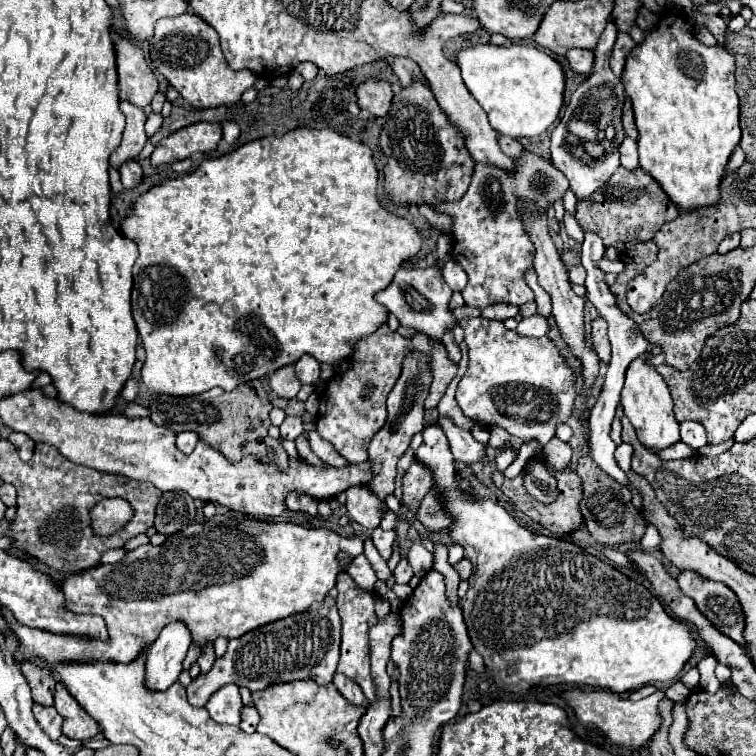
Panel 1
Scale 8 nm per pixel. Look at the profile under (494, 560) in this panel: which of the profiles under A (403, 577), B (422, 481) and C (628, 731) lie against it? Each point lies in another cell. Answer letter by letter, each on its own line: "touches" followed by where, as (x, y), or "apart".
A: apart
B: touches (428, 470)
C: touches (598, 690)

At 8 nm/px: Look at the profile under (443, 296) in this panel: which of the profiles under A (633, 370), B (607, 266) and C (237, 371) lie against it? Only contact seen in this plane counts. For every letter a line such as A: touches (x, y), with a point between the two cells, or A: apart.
A: apart
B: apart
C: touches (386, 287)

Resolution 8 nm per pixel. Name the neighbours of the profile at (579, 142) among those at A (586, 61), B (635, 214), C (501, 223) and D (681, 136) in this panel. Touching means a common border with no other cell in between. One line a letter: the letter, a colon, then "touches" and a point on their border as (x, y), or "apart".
A: touches (593, 63)
B: touches (600, 185)
C: touches (560, 171)
D: touches (623, 86)

